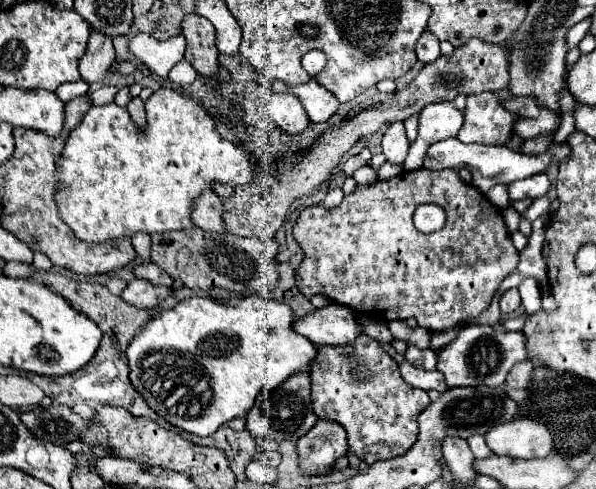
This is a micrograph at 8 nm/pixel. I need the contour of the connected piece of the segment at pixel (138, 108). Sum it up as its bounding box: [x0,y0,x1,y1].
[126,97,146,129]

